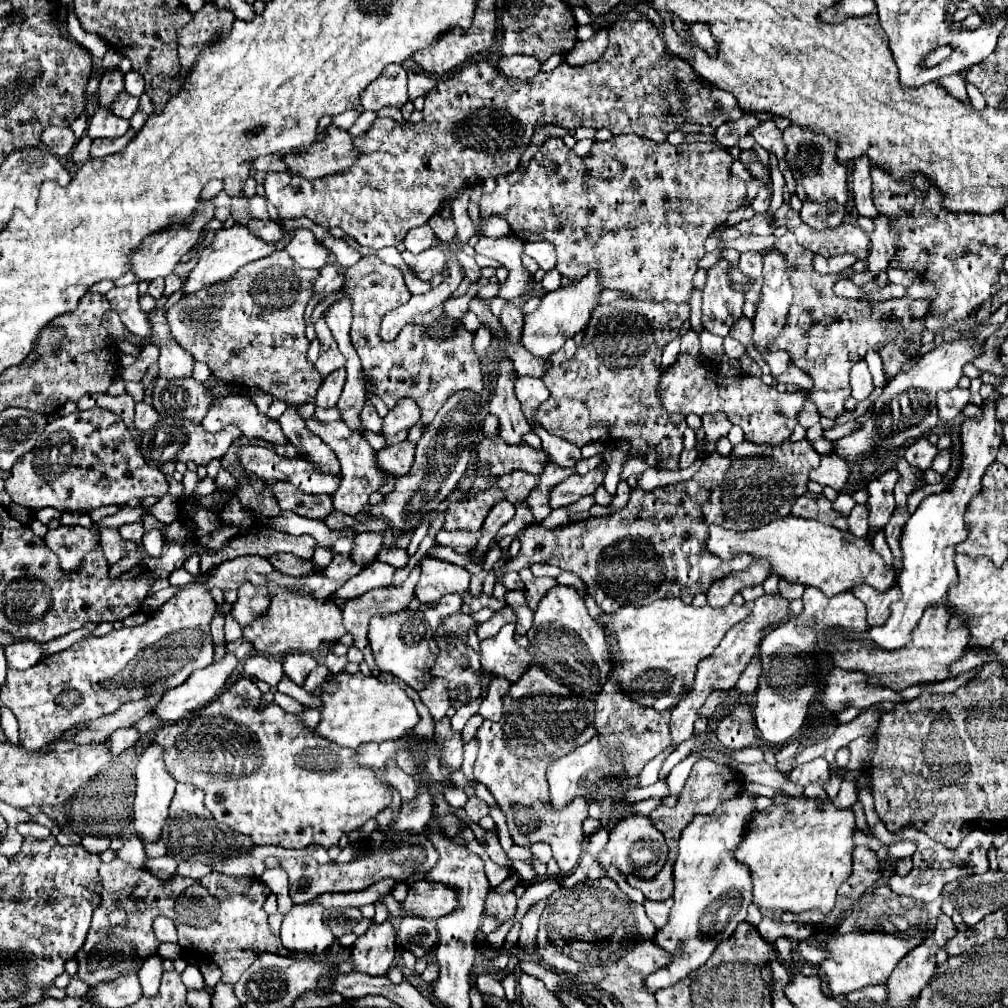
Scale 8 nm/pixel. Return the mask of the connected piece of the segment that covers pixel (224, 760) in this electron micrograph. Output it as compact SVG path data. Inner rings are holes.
M241 678L217 698L215 716L193 716L177 724L163 724L153 742L163 746L167 772L177 782L193 784L205 792L205 804L217 822L253 836L255 844L275 844L283 848L307 848L317 844L331 848L343 834L363 826L389 806L389 786L379 782L371 768L361 768L349 748L341 748L317 736L313 732L317 720L319 714L315 710L297 716L285 712L275 702L261 706L261 690L251 680Z

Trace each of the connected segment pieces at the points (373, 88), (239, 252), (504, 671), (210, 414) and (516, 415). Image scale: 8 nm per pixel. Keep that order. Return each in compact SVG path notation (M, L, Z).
M389 64L385 72L369 88L361 94L361 106L365 110L377 112L383 106L397 106L401 108L409 100L407 94L407 72L401 64Z
M233 224L231 228L221 228L221 230L215 232L215 238L213 238L211 246L207 246L207 248L201 252L199 262L197 262L197 266L189 272L189 276L187 276L187 280L185 280L185 288L183 288L181 292L183 292L183 294L195 294L195 292L199 292L201 288L209 288L209 286L217 284L217 282L231 280L231 278L237 274L237 270L239 270L241 266L245 266L247 262L265 258L265 256L269 256L271 252L281 250L285 244L287 244L287 236L283 236L277 244L267 244L267 242L263 242L261 238L253 236L253 234L251 234L245 226L241 226L241 224Z
M505 624L497 636L485 638L481 646L481 670L495 676L503 676L509 682L517 682L533 664L525 648L517 646L513 640L515 624Z
M227 394L211 402L201 426L209 432L217 432L227 426L237 426L247 438L263 438L271 444L285 442L285 434L277 420L261 414L255 404L241 394Z
M503 356L499 362L497 370L497 384L495 384L495 394L489 400L489 414L495 414L501 422L499 434L507 444L525 444L523 438L525 434L531 432L531 424L525 420L517 396L513 394L513 384L515 384L515 368L513 362Z

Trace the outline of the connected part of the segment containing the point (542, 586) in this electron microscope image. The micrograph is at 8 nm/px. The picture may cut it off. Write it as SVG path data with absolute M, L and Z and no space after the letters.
M529 568L521 570L519 574L521 574L521 580L525 582L525 590L523 592L525 592L527 604L529 604L531 610L535 610L537 604L539 604L539 600L545 596L545 592L551 586L555 586L557 582L555 582L555 578L537 578L537 576L533 576L533 572Z

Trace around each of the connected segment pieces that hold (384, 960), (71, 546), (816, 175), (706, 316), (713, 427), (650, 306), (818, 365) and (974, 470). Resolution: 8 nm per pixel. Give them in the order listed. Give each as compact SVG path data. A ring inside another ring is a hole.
M389 922L371 924L369 930L355 940L349 954L349 964L357 972L371 976L385 976L395 958L395 930Z
M59 526L45 534L45 544L59 556L61 568L65 572L75 572L81 568L87 552L99 548L99 532L81 526Z
M789 126L783 132L783 142L787 146L785 160L791 166L791 172L793 172L795 180L805 188L809 200L825 202L829 198L835 198L841 204L847 202L847 194L849 194L849 188L847 188L847 166L841 160L837 160L837 154L835 154L837 144L833 140L829 140L827 136L815 134L811 130L807 130L807 128Z
M719 260L707 270L707 284L703 288L703 328L715 336L725 338L731 326L743 316L745 294L733 290L729 280L731 264Z
M715 412L715 414L705 414L703 416L703 430L705 430L705 444L701 448L701 454L697 458L695 466L699 466L703 462L703 458L707 454L711 454L715 448L717 448L717 440L727 436L731 428L731 422L727 420L727 416L723 412Z
M635 298L617 300L613 304L601 304L593 310L593 320L583 334L583 342L571 362L551 366L543 374L543 382L551 396L535 414L535 420L553 436L561 436L575 446L585 446L589 442L615 442L629 444L629 452L645 452L645 448L657 448L661 456L661 470L677 470L679 454L683 450L683 432L687 428L683 414L669 414L655 392L661 376L661 350L667 340L689 330L689 302L641 302Z
M791 232L781 236L775 242L775 248L779 248L787 256L795 294L789 316L785 320L785 328L781 330L781 336L773 340L773 352L787 350L791 354L797 368L801 368L813 380L809 400L817 406L821 416L835 420L847 412L845 400L851 396L851 366L861 360L869 348L881 354L883 366L891 378L901 370L901 364L905 360L915 356L921 346L921 332L925 330L923 316L929 310L929 302L913 300L907 296L873 304L839 298L831 288L837 280L852 277L854 271L851 268L844 270L839 276L821 276L813 268L815 254L801 248Z
M995 388L993 396L983 400L981 404L981 416L979 418L967 418L959 428L961 438L961 466L957 476L951 480L949 490L927 496L915 514L907 520L903 532L901 532L901 572L897 586L903 592L903 598L891 606L889 620L869 630L869 638L879 644L885 650L895 650L905 646L911 640L913 628L919 624L921 614L927 606L941 604L947 596L947 590L957 584L957 568L955 568L955 546L963 542L969 534L969 524L965 522L965 512L969 508L969 502L977 492L981 492L981 482L985 476L985 470L995 462L995 454L999 450L999 444L1003 442L1003 424L997 416L997 400L999 392Z

